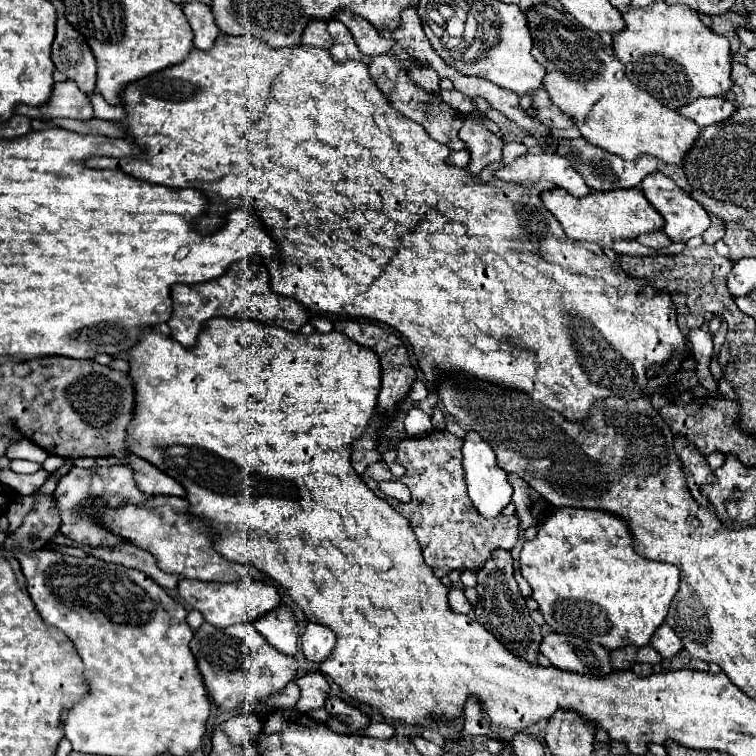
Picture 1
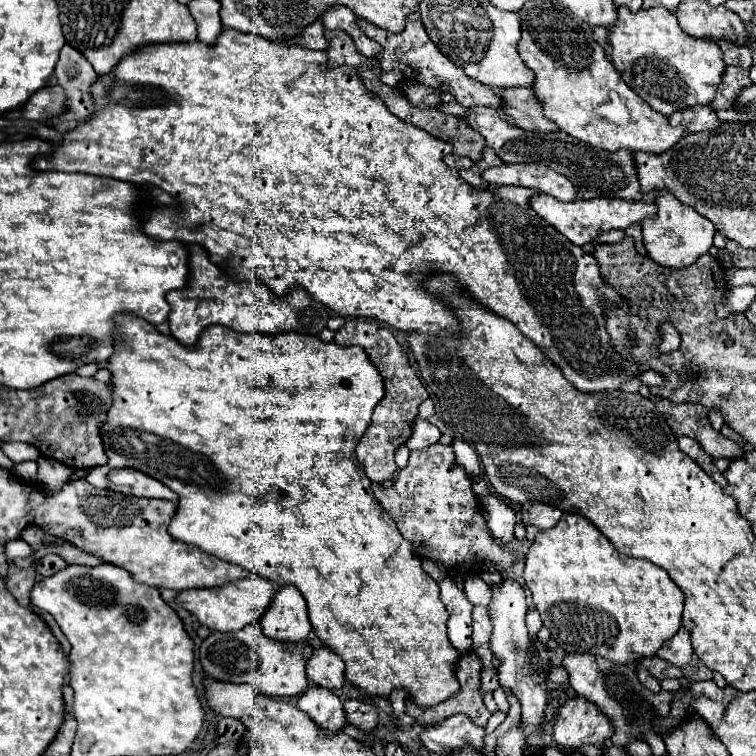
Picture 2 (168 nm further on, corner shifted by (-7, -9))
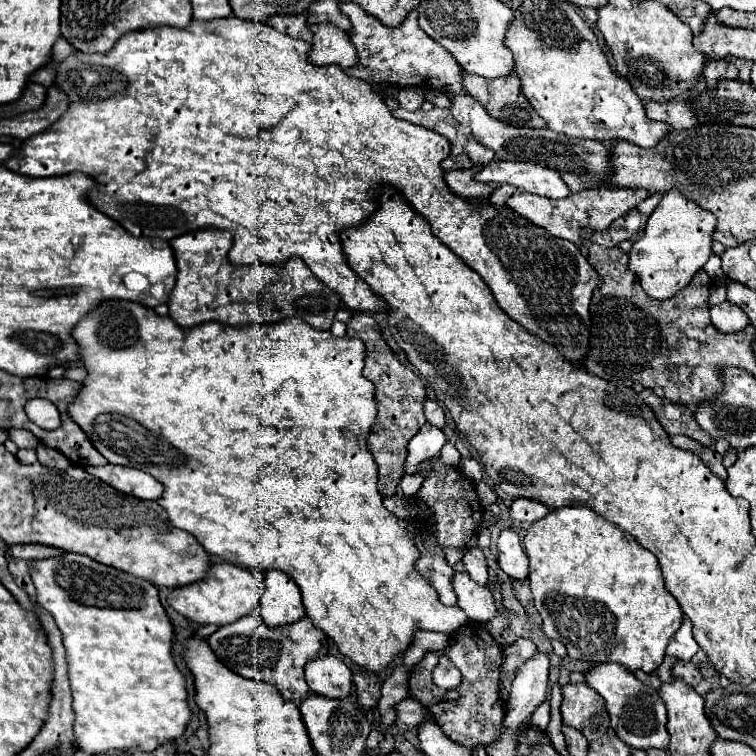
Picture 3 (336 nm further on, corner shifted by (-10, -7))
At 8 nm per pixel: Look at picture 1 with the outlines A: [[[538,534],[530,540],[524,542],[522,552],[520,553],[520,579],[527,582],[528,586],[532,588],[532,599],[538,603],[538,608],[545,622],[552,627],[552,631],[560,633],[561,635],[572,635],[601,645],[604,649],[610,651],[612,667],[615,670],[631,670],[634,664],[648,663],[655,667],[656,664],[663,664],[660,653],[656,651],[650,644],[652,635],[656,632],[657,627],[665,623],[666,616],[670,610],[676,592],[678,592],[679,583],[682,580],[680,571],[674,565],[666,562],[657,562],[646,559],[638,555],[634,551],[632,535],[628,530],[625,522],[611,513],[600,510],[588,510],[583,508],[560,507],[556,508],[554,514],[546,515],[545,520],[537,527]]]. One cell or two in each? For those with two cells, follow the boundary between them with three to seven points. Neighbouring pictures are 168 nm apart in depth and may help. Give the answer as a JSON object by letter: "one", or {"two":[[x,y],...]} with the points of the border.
{"A":{"two":[[649,644],[625,644],[611,652]]}}

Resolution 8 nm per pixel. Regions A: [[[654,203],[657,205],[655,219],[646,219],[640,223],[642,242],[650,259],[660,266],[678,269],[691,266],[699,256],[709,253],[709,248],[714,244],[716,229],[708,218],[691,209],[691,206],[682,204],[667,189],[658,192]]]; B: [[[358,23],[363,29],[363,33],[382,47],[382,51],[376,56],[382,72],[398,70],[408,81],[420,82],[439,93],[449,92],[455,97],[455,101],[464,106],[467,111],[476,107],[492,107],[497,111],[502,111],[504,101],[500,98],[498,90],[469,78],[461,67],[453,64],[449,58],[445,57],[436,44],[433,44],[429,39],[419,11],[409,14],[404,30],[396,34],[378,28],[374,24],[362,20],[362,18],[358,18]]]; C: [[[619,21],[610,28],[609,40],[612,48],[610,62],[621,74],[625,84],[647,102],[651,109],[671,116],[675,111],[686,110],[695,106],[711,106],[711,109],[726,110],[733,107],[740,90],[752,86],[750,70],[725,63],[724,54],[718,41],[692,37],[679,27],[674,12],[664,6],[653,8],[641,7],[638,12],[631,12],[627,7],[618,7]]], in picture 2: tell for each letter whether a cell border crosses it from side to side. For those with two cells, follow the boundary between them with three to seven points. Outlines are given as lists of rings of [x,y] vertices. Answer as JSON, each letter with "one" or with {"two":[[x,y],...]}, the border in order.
{"A":"one","B":"one","C":{"two":[[728,65],[723,70],[722,79],[718,83],[714,98],[708,105]]}}

